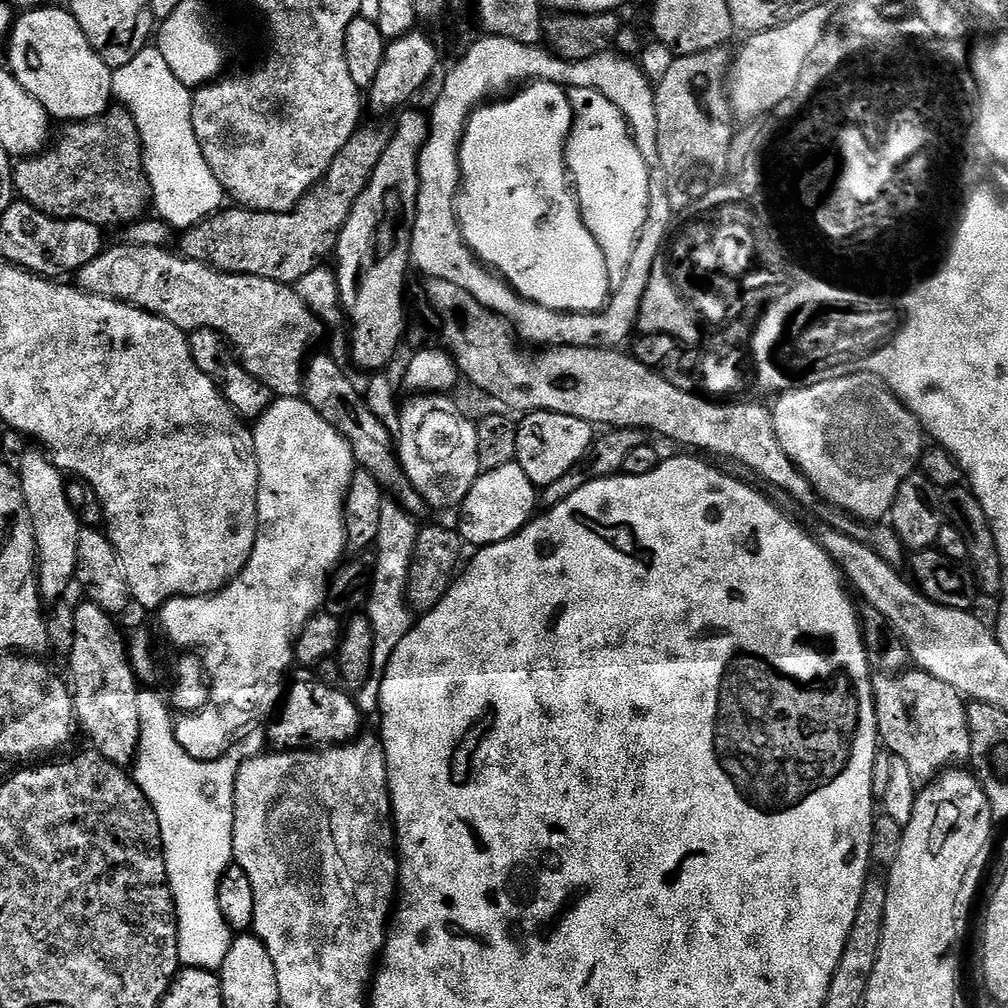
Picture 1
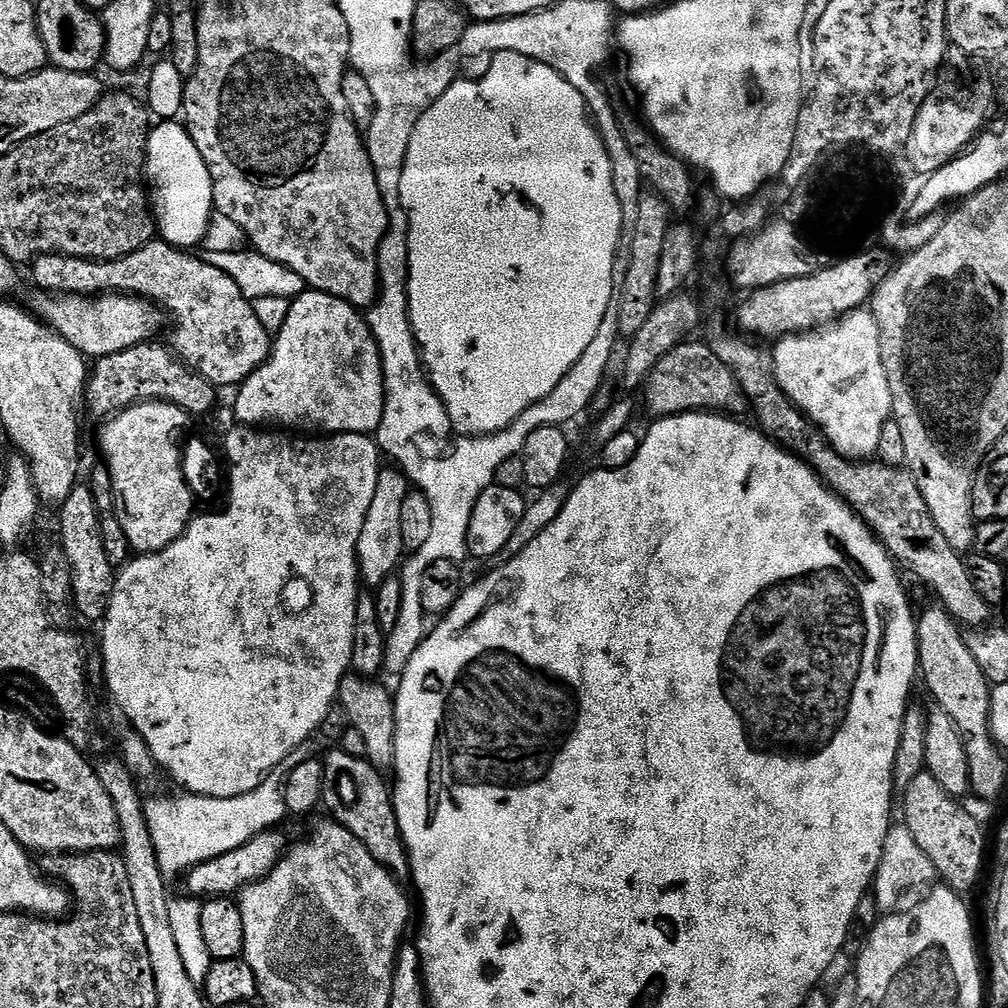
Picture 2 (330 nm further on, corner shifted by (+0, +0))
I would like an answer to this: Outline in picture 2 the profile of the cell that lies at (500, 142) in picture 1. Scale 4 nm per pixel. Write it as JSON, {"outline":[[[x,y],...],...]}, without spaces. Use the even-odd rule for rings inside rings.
{"outline":[[[498,52],[488,62],[488,69],[485,70],[484,77],[481,80],[457,78],[448,87],[446,94],[442,94],[442,98],[438,98],[438,102],[434,102],[434,106],[430,106],[430,110],[426,110],[426,114],[422,114],[418,126],[414,126],[414,134],[410,138],[410,146],[406,150],[406,166],[402,170],[402,182],[400,183],[402,206],[408,215],[408,317],[410,318],[412,333],[416,339],[416,347],[420,354],[420,363],[427,375],[429,384],[436,391],[436,397],[443,402],[453,429],[461,436],[470,437],[492,436],[496,432],[511,426],[527,408],[544,400],[550,394],[550,390],[554,390],[554,386],[558,386],[558,382],[562,382],[562,378],[566,378],[566,374],[572,369],[574,362],[578,362],[578,358],[582,358],[582,354],[586,354],[586,346],[590,346],[594,334],[598,334],[598,326],[602,326],[602,322],[610,314],[610,309],[614,304],[614,285],[618,280],[618,272],[616,276],[616,251],[620,248],[620,235],[624,231],[626,232],[624,208],[614,190],[612,159],[606,150],[604,139],[597,132],[595,123],[590,119],[588,105],[584,103],[582,94],[578,90],[574,90],[574,86],[570,86],[570,82],[566,82],[566,78],[562,78],[562,74],[558,74],[550,66],[526,58],[522,54]]]}

